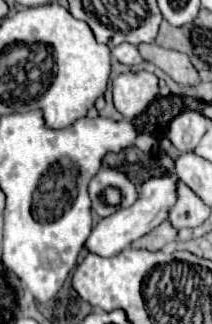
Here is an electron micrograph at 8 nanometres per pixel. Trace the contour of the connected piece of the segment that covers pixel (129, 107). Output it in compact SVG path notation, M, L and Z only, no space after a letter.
M148 71L118 75L112 85L114 107L124 119L136 119L158 95L158 77Z

